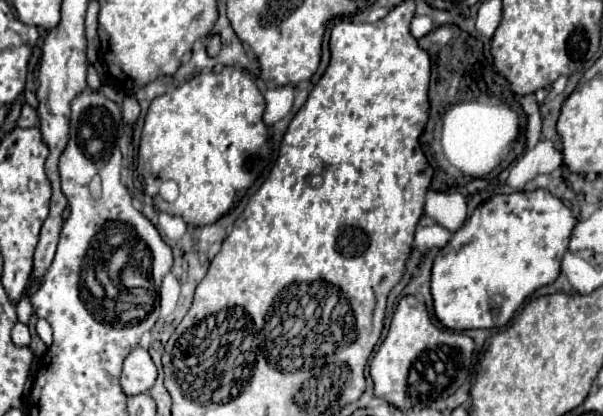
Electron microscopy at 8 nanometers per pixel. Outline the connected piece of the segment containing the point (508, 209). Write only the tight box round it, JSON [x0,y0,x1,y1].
[432,189,578,331]

